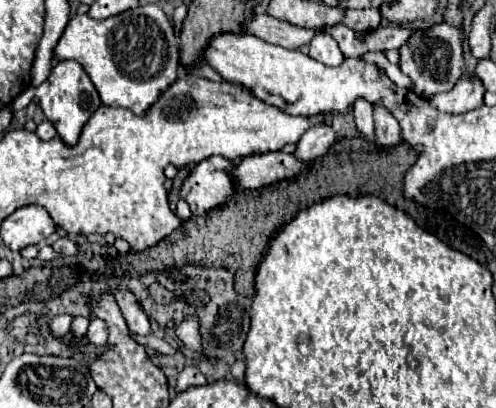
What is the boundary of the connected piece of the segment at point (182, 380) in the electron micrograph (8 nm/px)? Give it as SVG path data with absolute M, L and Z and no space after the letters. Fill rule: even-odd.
M186 366L186 368L180 372L180 376L178 376L176 390L182 392L182 390L186 390L186 388L190 388L190 386L202 386L202 384L206 384L204 374L202 374L196 366Z

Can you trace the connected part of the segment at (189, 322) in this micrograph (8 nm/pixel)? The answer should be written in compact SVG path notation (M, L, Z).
M188 314L182 320L182 324L176 326L176 336L188 350L204 352L202 344L200 344L200 324L198 324L198 316L196 314Z

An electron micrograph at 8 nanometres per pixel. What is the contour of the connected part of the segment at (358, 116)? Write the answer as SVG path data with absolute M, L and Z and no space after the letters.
M356 100L354 102L354 122L358 128L358 134L366 142L374 142L374 116L372 116L372 106L366 100Z

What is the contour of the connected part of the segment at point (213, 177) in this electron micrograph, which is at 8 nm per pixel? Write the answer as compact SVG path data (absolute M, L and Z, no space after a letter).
M210 156L190 170L182 184L182 198L190 204L194 214L208 212L208 208L228 202L228 196L234 192L234 180L228 176L228 168L232 168L228 158Z

